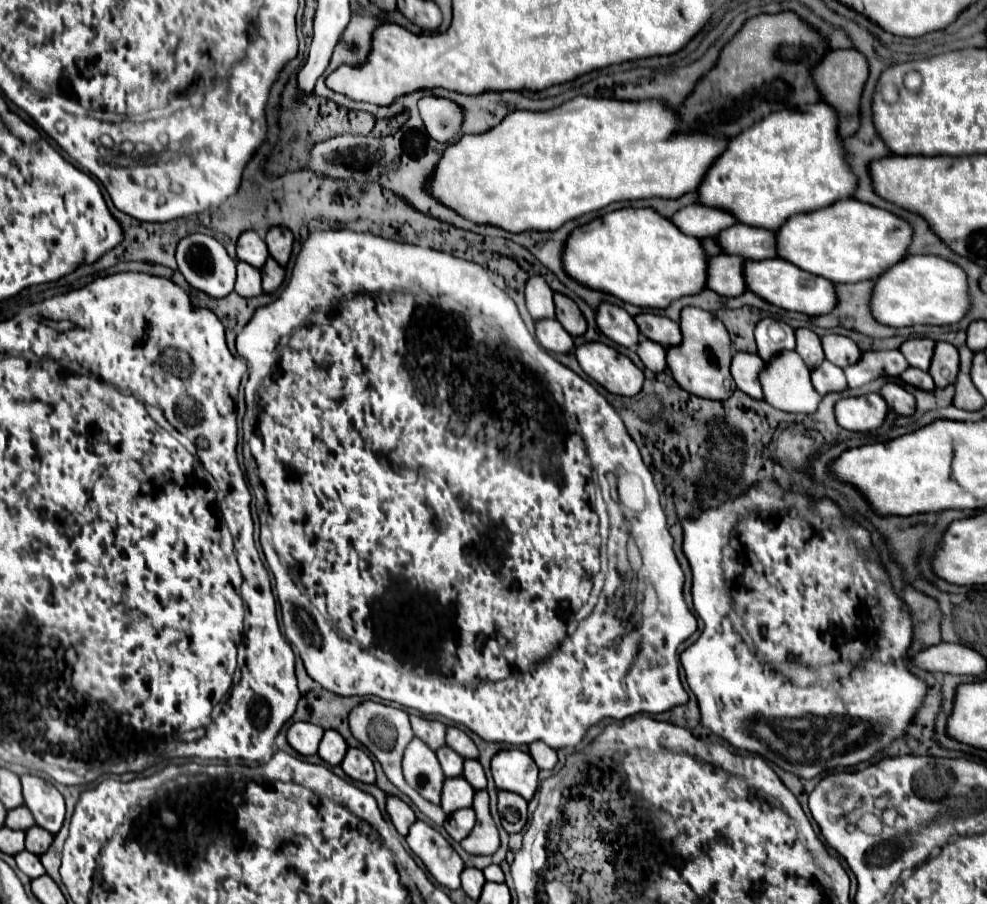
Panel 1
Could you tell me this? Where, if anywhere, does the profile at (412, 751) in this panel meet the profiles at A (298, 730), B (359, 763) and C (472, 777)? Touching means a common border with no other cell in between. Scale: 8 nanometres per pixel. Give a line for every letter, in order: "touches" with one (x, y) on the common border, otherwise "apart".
A: apart
B: apart
C: apart

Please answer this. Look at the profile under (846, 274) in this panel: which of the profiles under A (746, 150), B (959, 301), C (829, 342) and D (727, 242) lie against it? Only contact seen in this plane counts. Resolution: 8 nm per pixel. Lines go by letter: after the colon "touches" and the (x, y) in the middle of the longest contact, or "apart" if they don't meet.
A: touches (811, 212)
B: touches (889, 267)
C: apart
D: touches (777, 243)

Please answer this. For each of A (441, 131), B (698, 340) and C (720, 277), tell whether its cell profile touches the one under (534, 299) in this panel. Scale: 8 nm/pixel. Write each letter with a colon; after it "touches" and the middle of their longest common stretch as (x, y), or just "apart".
A: apart
B: apart
C: apart

